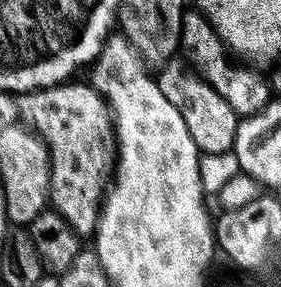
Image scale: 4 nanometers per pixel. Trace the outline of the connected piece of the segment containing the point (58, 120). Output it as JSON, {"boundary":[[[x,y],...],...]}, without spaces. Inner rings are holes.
{"boundary":[[[74,83],[21,93],[17,97],[18,115],[50,151],[49,207],[59,212],[79,237],[86,238],[98,227],[100,205],[114,174],[116,137],[107,97],[90,84]]]}

